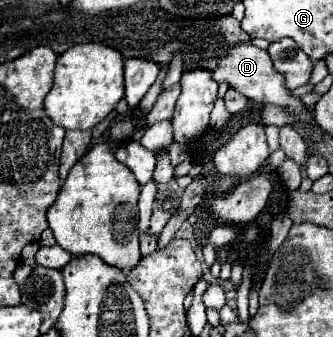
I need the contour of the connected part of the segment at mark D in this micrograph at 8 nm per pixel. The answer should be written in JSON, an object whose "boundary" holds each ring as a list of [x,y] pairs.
{"boundary":[[[233,45],[225,55],[223,59],[219,59],[219,65],[211,71],[213,75],[213,81],[217,83],[229,83],[229,87],[237,89],[239,93],[243,93],[247,99],[255,101],[255,103],[275,103],[275,105],[287,105],[287,111],[291,117],[297,117],[307,109],[297,97],[291,97],[287,87],[285,87],[285,81],[283,81],[283,75],[275,73],[273,65],[271,65],[271,59],[269,59],[269,53],[255,47],[255,45]]]}

